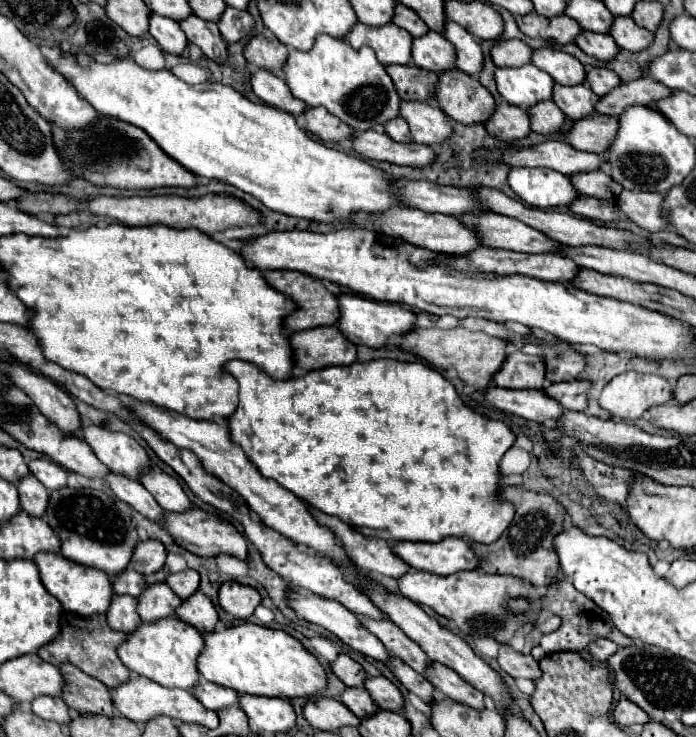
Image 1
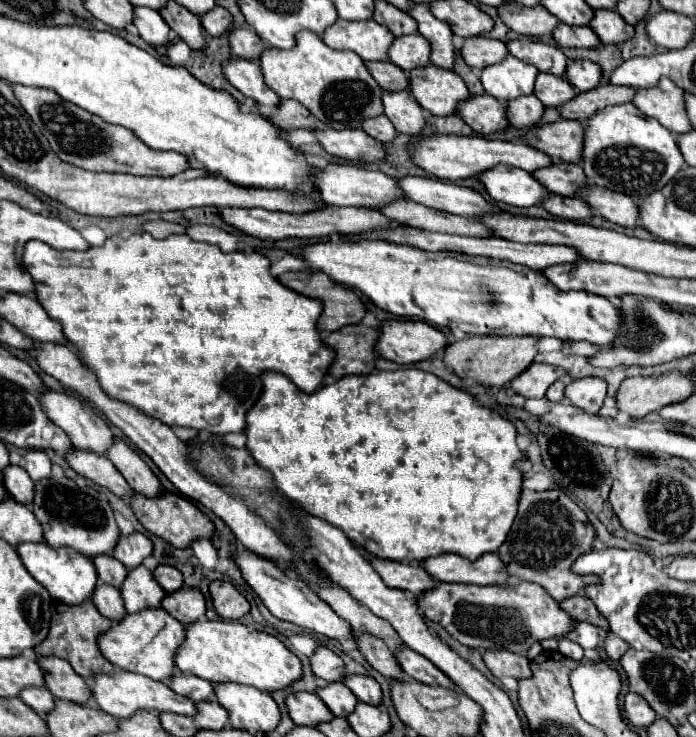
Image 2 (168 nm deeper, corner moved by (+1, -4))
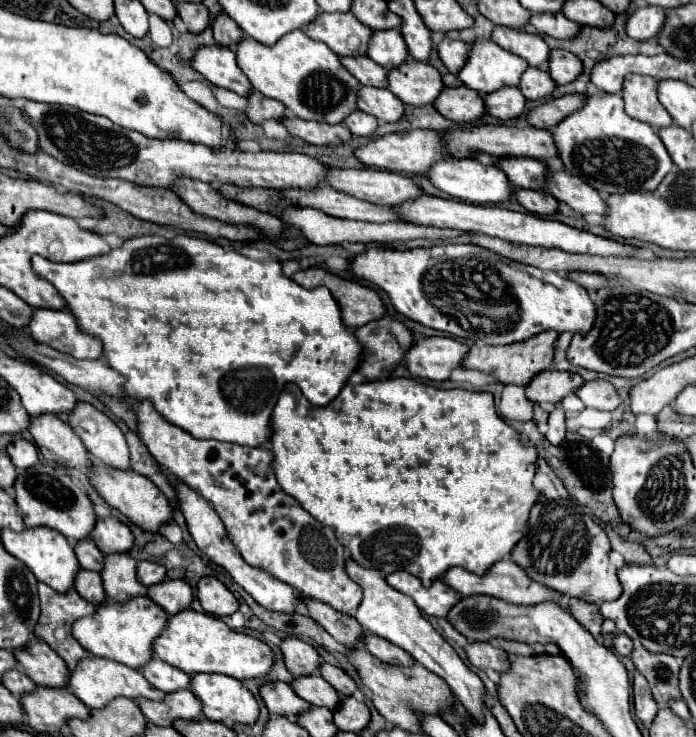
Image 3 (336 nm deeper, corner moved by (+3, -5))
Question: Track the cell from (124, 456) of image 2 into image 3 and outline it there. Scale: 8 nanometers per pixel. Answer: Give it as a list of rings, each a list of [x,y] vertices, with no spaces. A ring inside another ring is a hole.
[[[78,403],[68,421],[78,437],[86,441],[90,455],[106,467],[130,471],[130,451],[120,427],[90,403]]]

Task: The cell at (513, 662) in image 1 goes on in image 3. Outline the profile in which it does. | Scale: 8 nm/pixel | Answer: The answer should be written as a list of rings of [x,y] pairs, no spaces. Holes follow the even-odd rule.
[[[468,643],[464,649],[470,663],[482,671],[488,669],[494,669],[498,673],[510,671],[508,653],[502,647],[496,647],[492,643]]]

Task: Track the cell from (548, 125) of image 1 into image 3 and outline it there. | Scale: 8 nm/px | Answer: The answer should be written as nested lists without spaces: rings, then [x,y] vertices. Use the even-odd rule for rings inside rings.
[[[500,89],[498,93],[490,93],[484,97],[484,103],[488,113],[502,121],[516,119],[526,109],[526,97],[518,89]]]

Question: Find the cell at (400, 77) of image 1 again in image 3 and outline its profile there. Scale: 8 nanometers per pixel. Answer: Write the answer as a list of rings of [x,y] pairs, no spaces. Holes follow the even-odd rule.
[[[342,57],[342,65],[362,81],[362,85],[388,87],[388,71],[382,65],[376,65],[370,57]]]

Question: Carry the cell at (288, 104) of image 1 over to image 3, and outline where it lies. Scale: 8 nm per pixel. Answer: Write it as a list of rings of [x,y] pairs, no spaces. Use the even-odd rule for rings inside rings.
[[[222,45],[202,47],[192,59],[192,67],[200,71],[216,87],[230,89],[242,97],[248,97],[252,93],[250,81],[238,67],[236,53],[228,47]]]

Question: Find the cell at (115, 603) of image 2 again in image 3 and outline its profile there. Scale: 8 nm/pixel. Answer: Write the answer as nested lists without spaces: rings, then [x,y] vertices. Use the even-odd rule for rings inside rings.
[[[84,569],[78,571],[74,589],[82,595],[82,599],[90,601],[96,607],[100,607],[106,601],[106,591],[102,587],[102,577],[98,573],[90,573],[90,571],[84,571]]]

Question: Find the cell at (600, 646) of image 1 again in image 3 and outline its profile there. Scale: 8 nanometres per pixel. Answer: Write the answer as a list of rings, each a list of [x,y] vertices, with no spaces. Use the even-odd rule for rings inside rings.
[[[626,635],[614,637],[614,649],[616,649],[618,655],[630,655],[630,651],[632,651],[632,641],[630,641],[630,637],[626,637]]]

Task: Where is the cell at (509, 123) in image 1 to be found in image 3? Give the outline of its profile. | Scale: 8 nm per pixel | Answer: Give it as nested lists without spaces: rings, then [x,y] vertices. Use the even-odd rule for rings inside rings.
[[[446,87],[434,107],[454,123],[472,123],[486,115],[486,105],[480,93],[466,87]]]

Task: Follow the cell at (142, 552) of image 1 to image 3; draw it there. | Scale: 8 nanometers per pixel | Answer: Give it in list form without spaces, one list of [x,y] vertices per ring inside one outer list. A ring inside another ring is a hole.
[[[98,517],[92,541],[98,545],[98,549],[102,549],[104,555],[112,555],[112,553],[126,553],[134,545],[134,535],[130,527],[120,523],[116,517],[108,519]]]

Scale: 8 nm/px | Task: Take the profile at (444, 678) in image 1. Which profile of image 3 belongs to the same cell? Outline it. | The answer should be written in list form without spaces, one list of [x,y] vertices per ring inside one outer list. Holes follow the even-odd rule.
[[[366,633],[364,635],[364,647],[374,655],[378,657],[380,661],[384,663],[390,663],[390,665],[402,665],[402,667],[410,667],[414,663],[414,659],[400,647],[392,645],[390,641],[382,639],[382,637],[376,637],[372,633]]]

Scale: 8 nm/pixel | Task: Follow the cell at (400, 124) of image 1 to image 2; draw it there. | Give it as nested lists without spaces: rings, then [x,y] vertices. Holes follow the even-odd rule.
[[[382,114],[382,116],[374,116],[372,120],[364,120],[362,130],[372,136],[378,142],[392,142],[396,138],[396,130],[392,126],[392,122]]]

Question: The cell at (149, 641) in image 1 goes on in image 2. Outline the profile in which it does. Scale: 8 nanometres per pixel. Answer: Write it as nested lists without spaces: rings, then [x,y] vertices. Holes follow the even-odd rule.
[[[146,608],[144,612],[126,614],[122,620],[112,622],[110,630],[98,636],[98,648],[116,668],[164,682],[176,670],[174,652],[184,642],[184,636],[184,626],[164,612],[164,608]]]

